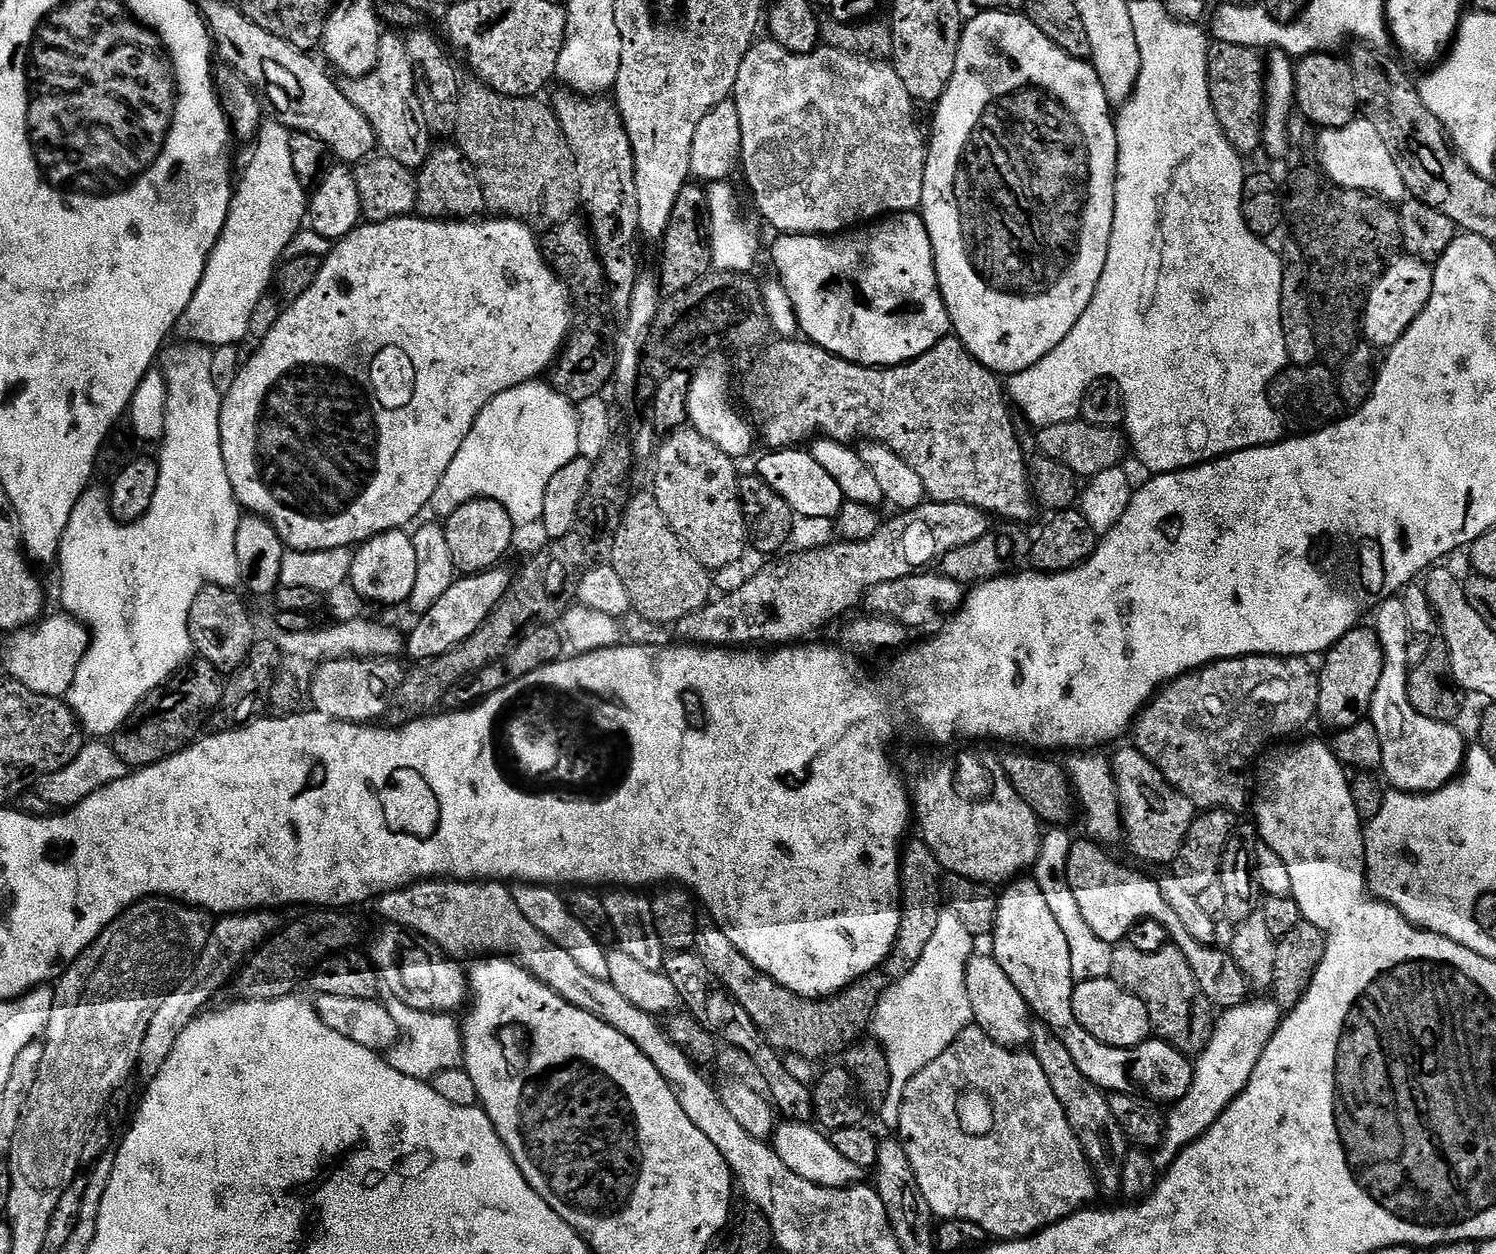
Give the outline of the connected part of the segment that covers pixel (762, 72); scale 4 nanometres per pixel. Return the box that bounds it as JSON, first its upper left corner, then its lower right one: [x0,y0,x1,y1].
[734,38,926,236]

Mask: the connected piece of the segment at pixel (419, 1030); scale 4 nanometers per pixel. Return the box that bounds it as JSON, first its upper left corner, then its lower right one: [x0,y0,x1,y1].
[385,996,463,1082]

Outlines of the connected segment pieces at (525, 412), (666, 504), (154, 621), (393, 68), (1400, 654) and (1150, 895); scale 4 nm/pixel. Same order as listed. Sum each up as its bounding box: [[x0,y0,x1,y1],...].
[[430,382,578,526],[650,426,749,570],[58,342,242,738],[343,35,430,170],[1370,598,1466,792],[1068,839,1250,1010]]

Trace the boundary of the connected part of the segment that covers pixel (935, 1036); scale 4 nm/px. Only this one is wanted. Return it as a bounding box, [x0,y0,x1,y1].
[870,911,974,1090]

